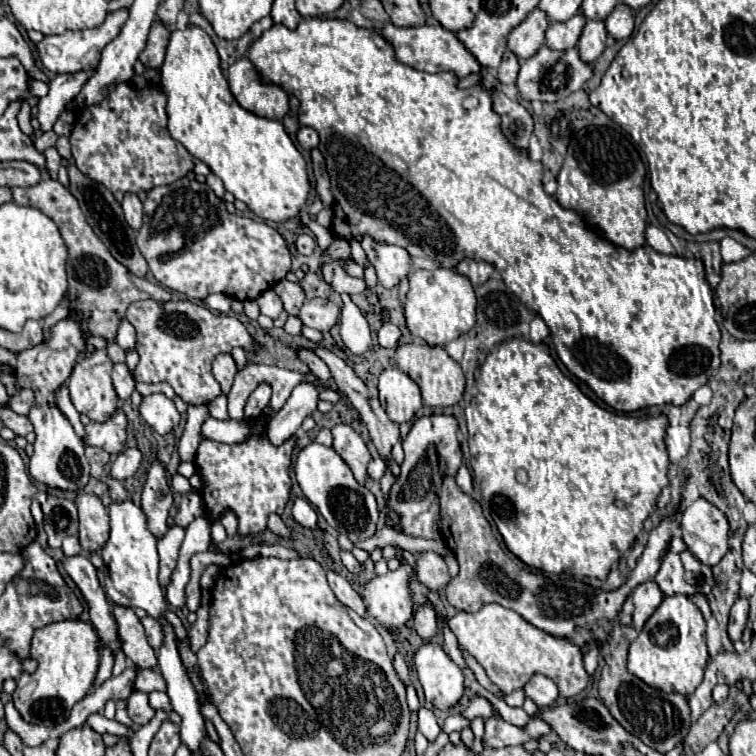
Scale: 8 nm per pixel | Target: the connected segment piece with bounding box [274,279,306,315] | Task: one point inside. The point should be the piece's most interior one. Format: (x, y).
(292, 293)

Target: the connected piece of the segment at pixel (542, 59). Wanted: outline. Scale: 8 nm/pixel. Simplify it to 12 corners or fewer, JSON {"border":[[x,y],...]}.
{"border":[[542,47],[520,63],[526,101],[558,101],[592,77],[578,49]]}

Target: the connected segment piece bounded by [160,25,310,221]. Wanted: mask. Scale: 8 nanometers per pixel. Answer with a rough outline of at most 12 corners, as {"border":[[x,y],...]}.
{"border":[[170,33],[168,131],[258,217],[306,205],[284,125],[238,105],[208,33]]}

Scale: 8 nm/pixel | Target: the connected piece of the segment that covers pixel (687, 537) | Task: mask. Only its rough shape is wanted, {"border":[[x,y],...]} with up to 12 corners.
{"border":[[706,499],[680,513],[686,549],[708,567],[728,551],[728,521]]}

